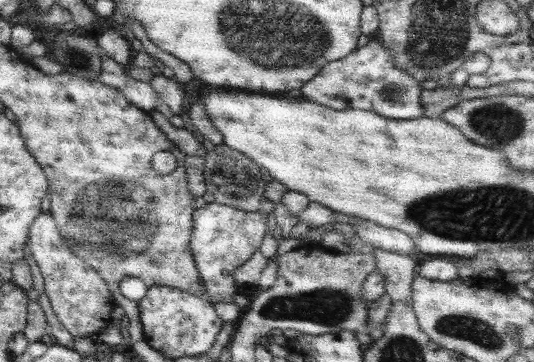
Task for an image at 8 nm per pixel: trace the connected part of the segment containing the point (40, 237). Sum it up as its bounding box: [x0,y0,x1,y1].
[27,212,117,339]

